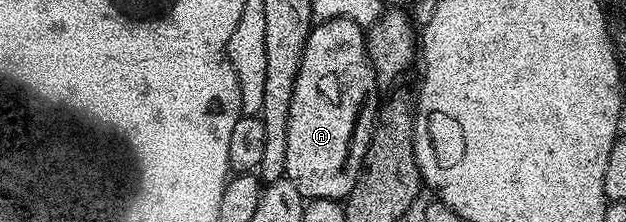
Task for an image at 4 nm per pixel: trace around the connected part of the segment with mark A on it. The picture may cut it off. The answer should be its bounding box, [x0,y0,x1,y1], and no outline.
[285,17,370,201]

